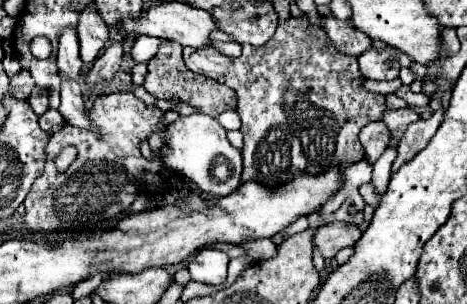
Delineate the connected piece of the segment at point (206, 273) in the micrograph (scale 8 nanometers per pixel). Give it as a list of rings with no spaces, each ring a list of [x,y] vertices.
[[[203,248],[195,254],[195,258],[189,262],[187,268],[191,280],[219,286],[225,284],[227,280],[227,264],[229,264],[229,256],[225,252]]]

